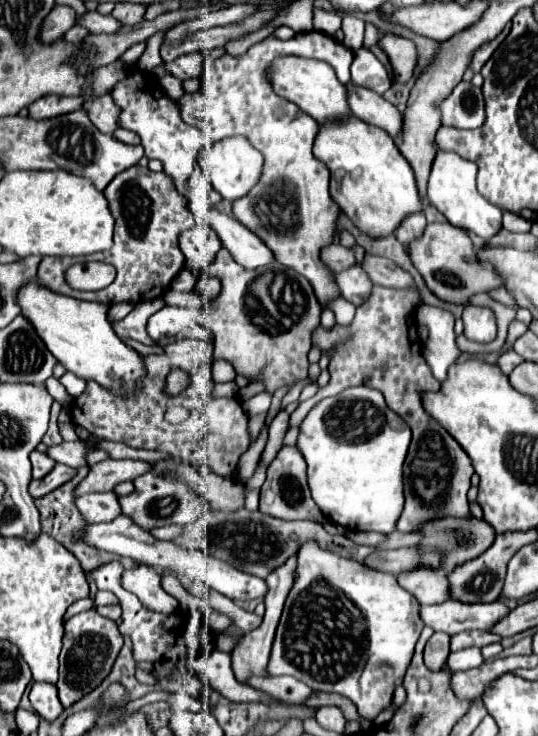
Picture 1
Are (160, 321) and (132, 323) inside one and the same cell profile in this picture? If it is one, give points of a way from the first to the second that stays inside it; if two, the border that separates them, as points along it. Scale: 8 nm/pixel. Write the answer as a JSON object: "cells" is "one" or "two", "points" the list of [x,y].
{"cells":"two","points":[[156,341],[149,336],[147,324],[149,318],[163,308]]}

